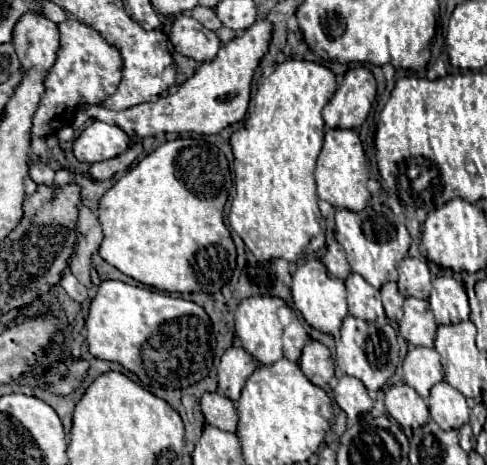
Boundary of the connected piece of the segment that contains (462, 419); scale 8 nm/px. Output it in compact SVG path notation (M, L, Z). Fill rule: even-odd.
M445 380L435 384L431 388L431 396L427 400L431 418L443 428L443 430L457 430L463 424L469 422L469 406L465 402L465 396L449 386Z

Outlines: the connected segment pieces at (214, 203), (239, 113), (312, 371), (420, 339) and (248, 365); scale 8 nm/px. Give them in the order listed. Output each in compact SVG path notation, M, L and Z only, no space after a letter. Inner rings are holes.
M177 138L177 140L171 140L171 142L165 142L163 146L159 146L157 150L153 150L151 154L147 154L135 168L131 168L125 176L121 176L115 186L111 190L105 192L105 196L99 200L99 210L97 210L97 216L99 216L99 224L101 224L101 230L103 230L103 242L99 246L99 256L109 262L111 266L115 266L117 270L121 270L123 274L131 276L133 280L145 284L145 286L151 286L151 288L157 288L157 290L163 290L163 292L205 292L205 294L215 294L219 292L231 278L233 270L235 270L235 244L233 244L233 238L223 222L223 210L225 210L225 204L227 204L227 198L229 198L229 192L231 192L231 186L233 186L233 180L231 180L231 172L229 172L229 164L227 164L227 158L223 156L223 152L205 142L203 138Z
M259 20L249 26L241 38L233 38L229 44L221 46L219 54L211 62L205 62L187 82L177 88L177 92L121 112L93 106L93 118L123 128L131 138L147 138L159 132L195 132L203 136L219 134L223 128L239 122L245 116L249 106L251 78L259 60L269 48L271 30L273 26L269 20Z
M311 340L305 348L303 348L303 354L301 354L301 360L299 360L299 366L303 370L303 374L315 384L315 386L321 386L321 388L327 388L329 380L333 378L333 358L331 358L331 352L325 344L317 342L317 340Z
M405 298L403 318L399 322L399 334L413 346L433 346L437 324L427 300Z
M231 346L219 364L219 392L229 396L233 402L239 400L245 380L253 374L259 362L241 346Z

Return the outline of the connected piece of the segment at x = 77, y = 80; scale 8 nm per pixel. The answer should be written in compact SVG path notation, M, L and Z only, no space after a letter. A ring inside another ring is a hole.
M65 20L59 24L61 48L55 66L47 72L45 94L33 118L33 136L47 136L63 126L71 126L79 104L101 104L109 98L121 80L121 56L107 44L105 38L77 20Z

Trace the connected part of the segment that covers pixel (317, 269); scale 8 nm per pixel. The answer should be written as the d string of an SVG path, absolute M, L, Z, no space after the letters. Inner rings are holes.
M307 260L305 264L301 264L295 274L293 274L293 286L291 286L291 294L293 294L293 302L295 308L303 314L305 322L311 324L313 328L327 332L331 336L339 336L339 328L343 318L347 316L347 302L345 302L345 284L337 278L331 278L327 274L327 268L319 262L319 260Z

